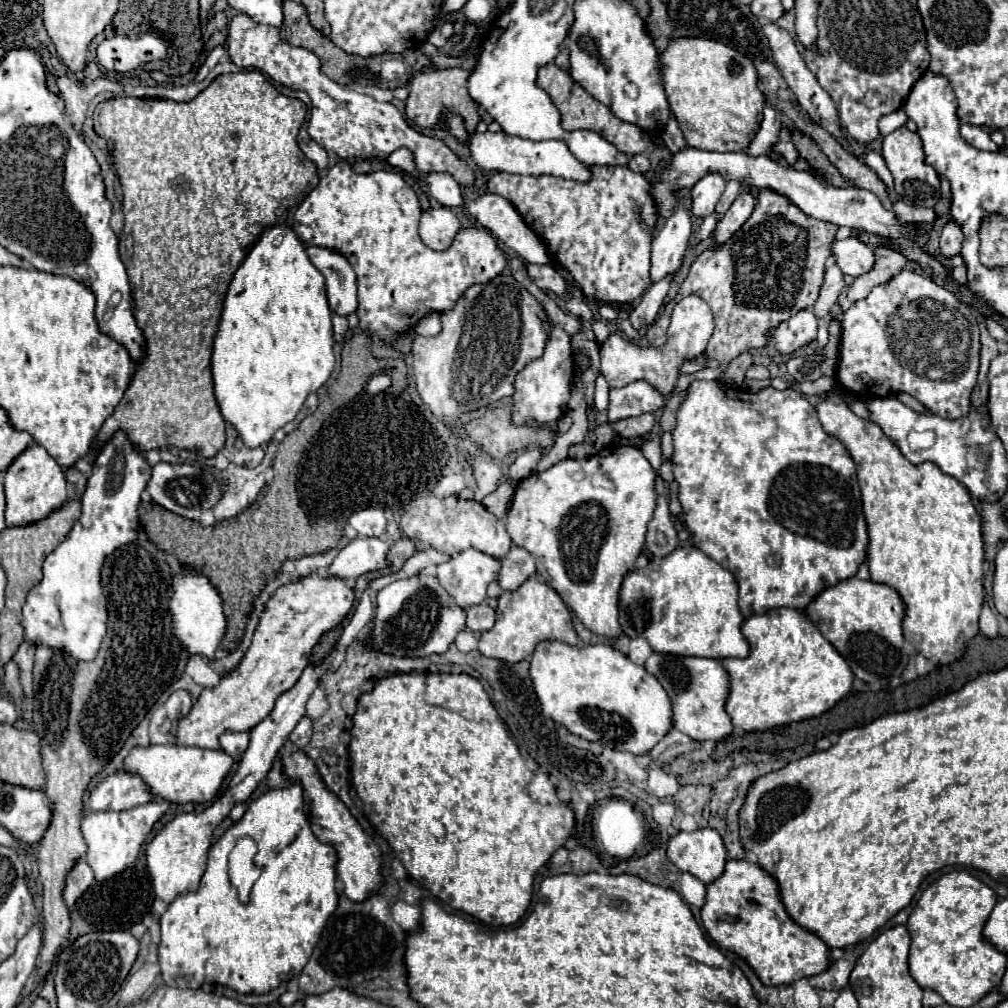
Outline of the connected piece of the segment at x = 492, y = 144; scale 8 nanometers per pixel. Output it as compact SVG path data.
M445 114L445 126L447 130L461 142L467 142L471 156L475 164L483 170L491 172L509 172L509 174L525 174L525 176L557 176L565 180L575 180L575 182L589 182L591 180L591 168L583 162L579 162L567 148L565 142L559 140L543 140L543 142L531 142L523 140L517 136L509 136L505 132L475 132L473 136L467 134L463 120L453 114Z

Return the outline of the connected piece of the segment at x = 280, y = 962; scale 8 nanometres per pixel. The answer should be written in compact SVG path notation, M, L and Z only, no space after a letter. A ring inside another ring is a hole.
M299 780L285 788L267 790L253 800L239 822L235 822L207 854L207 868L201 876L197 892L179 894L161 916L161 944L159 966L167 986L199 988L201 984L223 984L241 994L269 994L281 982L301 974L307 958L317 946L327 918L339 906L337 882L337 850L331 844L319 842L311 830L309 816L303 808L303 786ZM241 836L253 836L259 840L259 864L265 866L261 880L251 890L251 904L241 904L237 892L227 880L227 856Z

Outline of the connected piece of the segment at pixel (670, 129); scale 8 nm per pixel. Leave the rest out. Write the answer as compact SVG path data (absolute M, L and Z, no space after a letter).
M673 114L669 116L669 120L667 120L667 124L665 124L665 130L663 130L663 136L661 136L661 138L663 138L665 146L667 146L671 152L685 148L685 138L683 138L683 134L681 134L681 130L679 130L679 126L677 126Z

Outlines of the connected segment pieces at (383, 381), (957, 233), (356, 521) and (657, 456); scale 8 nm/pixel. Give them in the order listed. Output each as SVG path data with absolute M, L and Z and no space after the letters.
M375 374L375 376L369 380L367 392L369 392L371 396L375 396L375 394L383 392L385 388L389 388L389 384L391 384L391 380L389 380L389 376L387 376L387 374Z
M949 222L943 232L941 232L941 244L939 244L939 254L943 258L953 258L961 254L961 242L963 242L963 232L959 224Z
M365 508L361 512L355 512L349 518L349 524L357 530L361 536L381 536L385 532L385 516L379 508Z
M655 434L655 436L651 436L647 442L643 442L643 446L641 446L641 450L643 450L643 454L645 454L645 458L655 466L655 470L659 470L661 468L661 440L659 440L659 436Z

